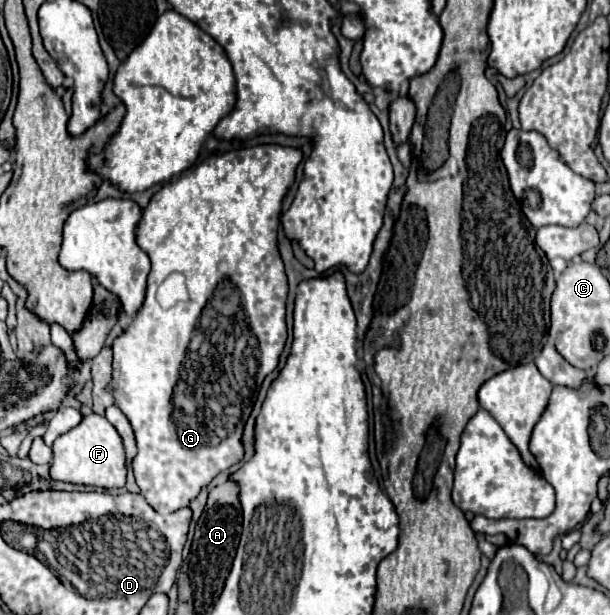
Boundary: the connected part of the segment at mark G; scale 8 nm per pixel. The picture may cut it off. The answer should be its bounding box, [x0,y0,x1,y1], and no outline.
[112,145,302,513]

